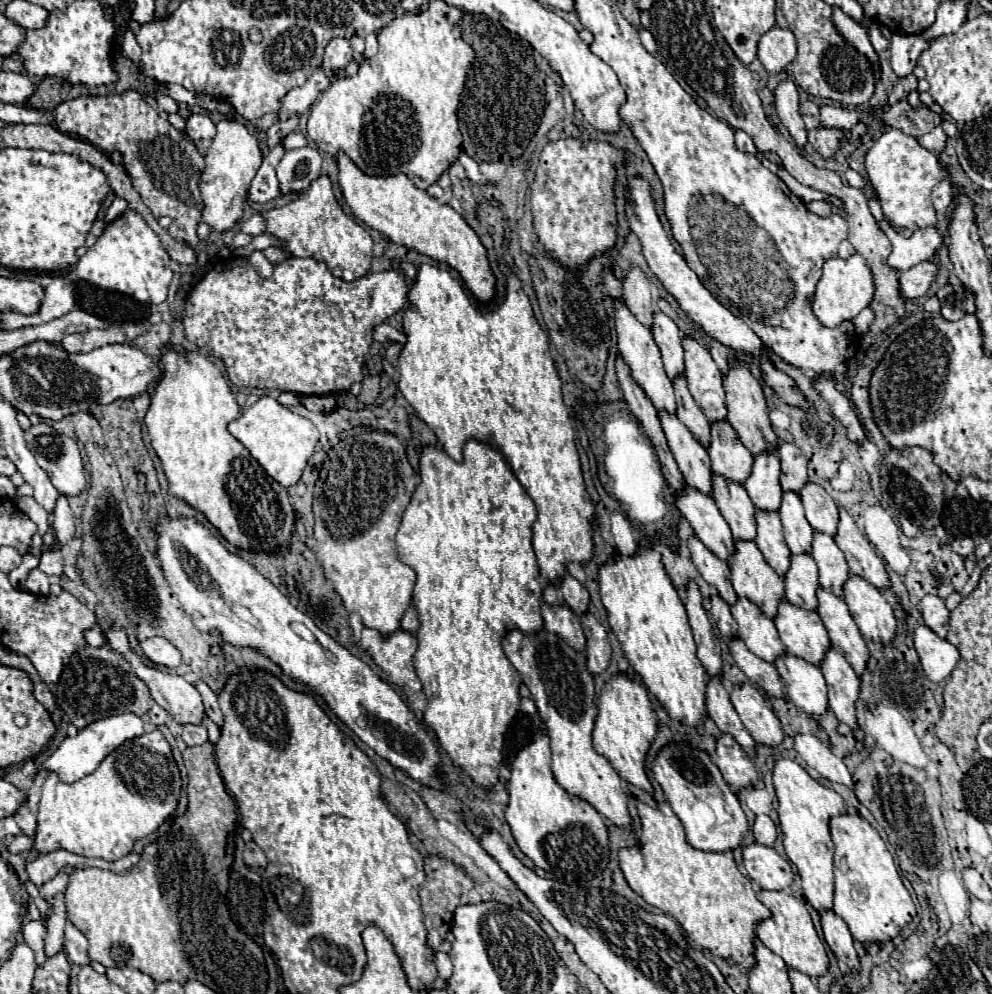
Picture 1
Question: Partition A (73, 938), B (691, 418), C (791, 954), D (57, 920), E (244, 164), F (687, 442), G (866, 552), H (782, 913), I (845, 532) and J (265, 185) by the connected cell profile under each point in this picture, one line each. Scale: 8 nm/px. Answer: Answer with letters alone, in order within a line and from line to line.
A
B
C H
D
E
F
G I
J

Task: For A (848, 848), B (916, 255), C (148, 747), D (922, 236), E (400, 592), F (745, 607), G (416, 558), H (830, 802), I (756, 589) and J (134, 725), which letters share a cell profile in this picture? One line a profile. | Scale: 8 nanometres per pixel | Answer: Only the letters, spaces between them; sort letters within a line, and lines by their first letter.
A
B D
C
E
F
G
H
I
J

